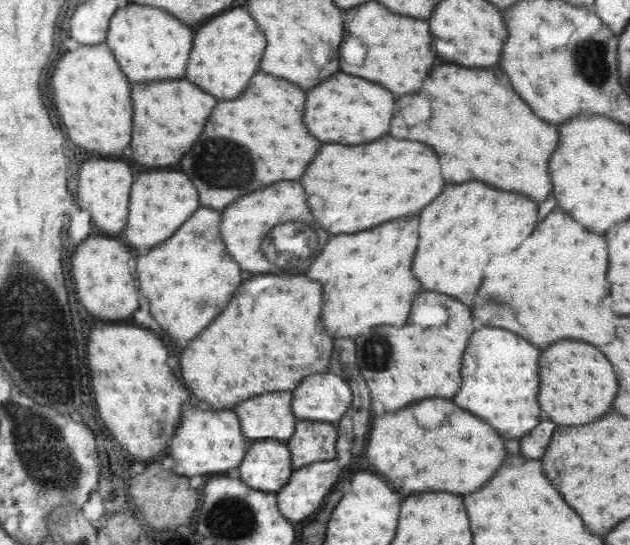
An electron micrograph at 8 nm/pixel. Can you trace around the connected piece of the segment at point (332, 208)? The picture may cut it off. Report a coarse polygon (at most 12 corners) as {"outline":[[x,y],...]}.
{"outline":[[391,136],[325,144],[301,182],[355,234],[441,194],[437,154]]}

